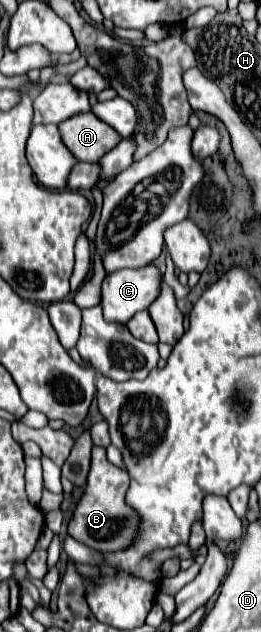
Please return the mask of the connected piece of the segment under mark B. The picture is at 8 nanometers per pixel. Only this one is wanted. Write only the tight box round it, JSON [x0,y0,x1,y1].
[67,447,141,553]

